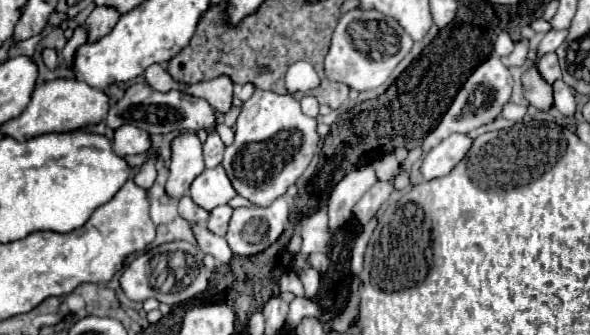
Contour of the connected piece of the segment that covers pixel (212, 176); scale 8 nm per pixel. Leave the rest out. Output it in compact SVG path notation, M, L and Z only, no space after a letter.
M221 165L213 167L213 169L205 169L193 181L189 193L191 193L193 201L207 211L215 209L217 205L229 203L237 195L237 191L233 189L233 185Z

